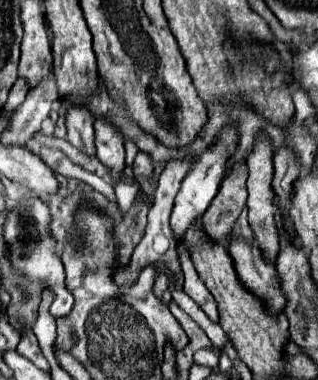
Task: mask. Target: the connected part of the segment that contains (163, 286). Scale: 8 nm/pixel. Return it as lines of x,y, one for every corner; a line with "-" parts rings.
160,274
160,278
156,278
156,294
160,294
160,298
164,298
166,304
168,304
170,298
172,298
172,294
168,292
168,284
170,284
168,276
162,276
162,274

